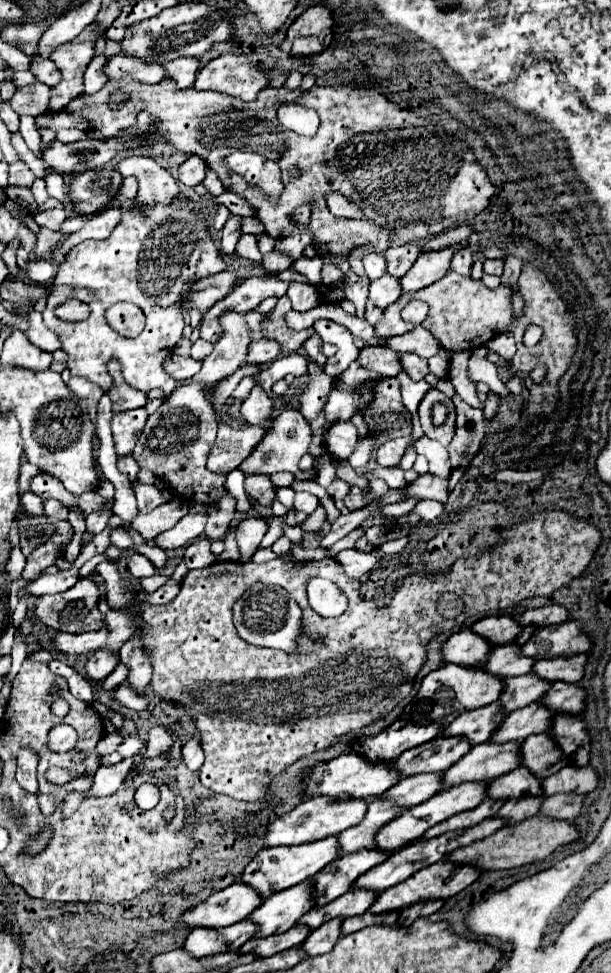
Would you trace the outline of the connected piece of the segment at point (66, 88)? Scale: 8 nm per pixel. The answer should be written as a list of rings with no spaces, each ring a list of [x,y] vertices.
[[[92,22],[72,42],[66,42],[52,50],[50,60],[62,72],[62,82],[58,82],[52,88],[52,96],[50,96],[50,104],[48,104],[50,110],[60,112],[62,108],[66,108],[70,104],[70,100],[78,98],[84,92],[82,76],[84,76],[88,62],[94,56],[94,42],[100,32],[104,32],[104,28],[98,28]]]

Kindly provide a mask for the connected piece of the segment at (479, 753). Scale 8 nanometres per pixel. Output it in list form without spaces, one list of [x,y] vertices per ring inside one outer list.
[[[482,742],[472,746],[472,750],[460,758],[454,766],[444,772],[444,786],[454,786],[462,782],[494,780],[500,774],[508,774],[518,768],[522,742]]]

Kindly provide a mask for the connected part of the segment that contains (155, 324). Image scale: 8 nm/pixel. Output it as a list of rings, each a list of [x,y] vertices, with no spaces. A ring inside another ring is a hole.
[[[148,156],[124,158],[116,170],[122,172],[122,176],[138,178],[138,194],[134,200],[128,200],[122,206],[122,218],[106,240],[82,242],[72,250],[72,254],[68,254],[68,262],[58,266],[58,274],[52,282],[52,294],[48,296],[42,318],[44,324],[60,336],[62,350],[68,354],[68,370],[72,376],[82,376],[108,390],[112,386],[112,376],[106,364],[108,360],[118,358],[118,362],[124,366],[124,380],[132,388],[142,392],[160,388],[168,396],[174,392],[178,382],[164,372],[162,364],[168,354],[172,354],[176,342],[182,338],[184,320],[180,306],[190,294],[194,282],[226,270],[228,264],[216,248],[204,216],[194,208],[188,210],[170,206],[172,198],[180,196],[180,188],[168,170],[158,166]],[[138,206],[156,206],[156,210],[152,210],[150,218],[149,212],[138,210]],[[140,284],[156,284],[156,298],[146,296]],[[68,298],[86,302],[90,306],[90,316],[82,322],[58,320],[54,316],[54,308]],[[120,300],[136,304],[146,316],[146,326],[136,338],[120,336],[108,326],[104,318],[108,306]]]

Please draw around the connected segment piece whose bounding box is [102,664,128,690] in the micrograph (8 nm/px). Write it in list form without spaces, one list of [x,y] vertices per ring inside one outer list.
[[[120,664],[120,666],[102,682],[102,686],[104,686],[106,690],[112,690],[112,688],[124,684],[126,678],[128,678],[128,666],[126,666],[126,664]]]

